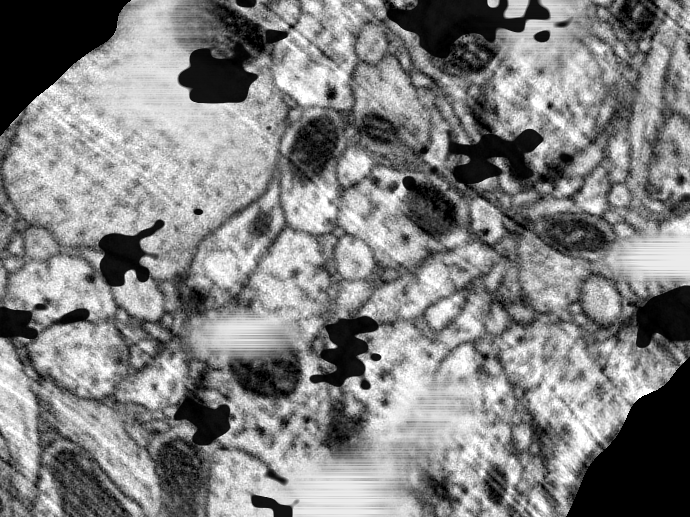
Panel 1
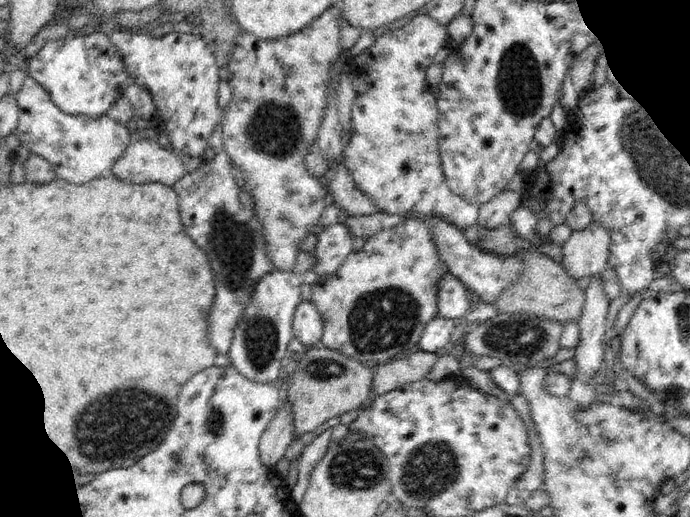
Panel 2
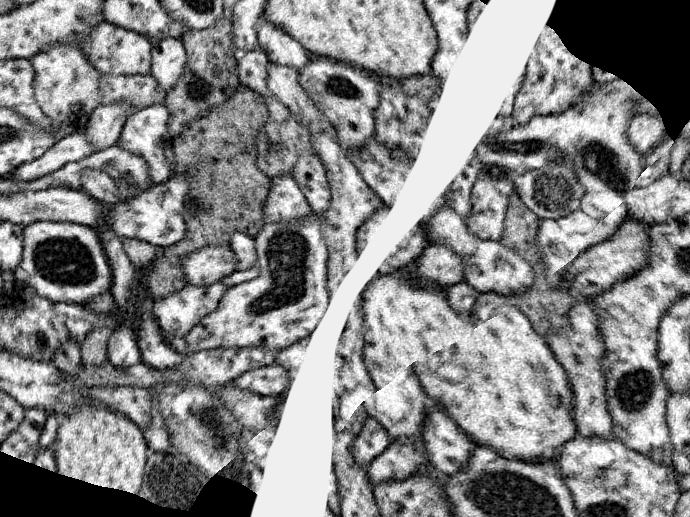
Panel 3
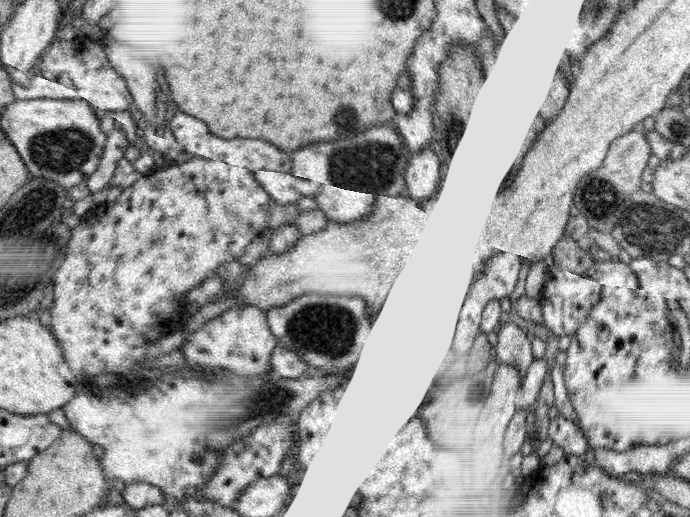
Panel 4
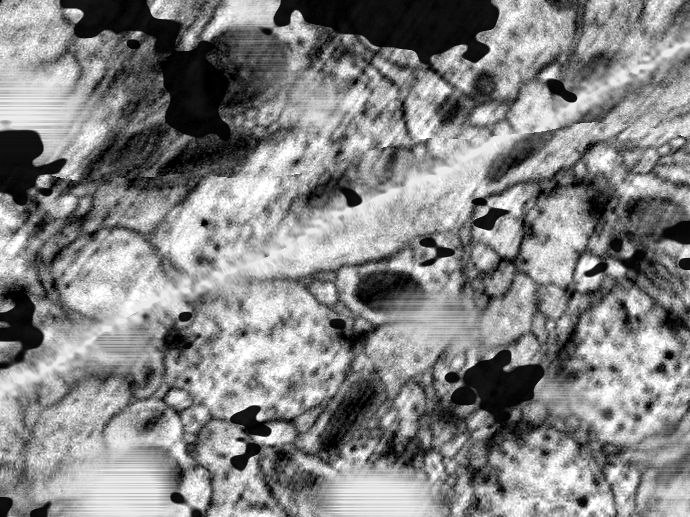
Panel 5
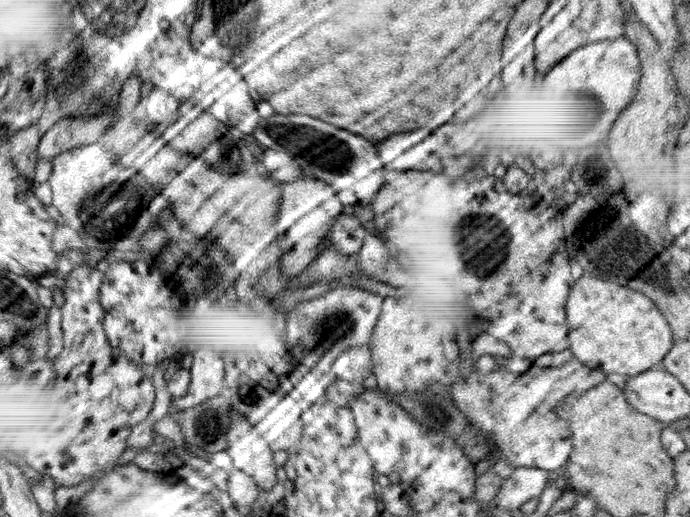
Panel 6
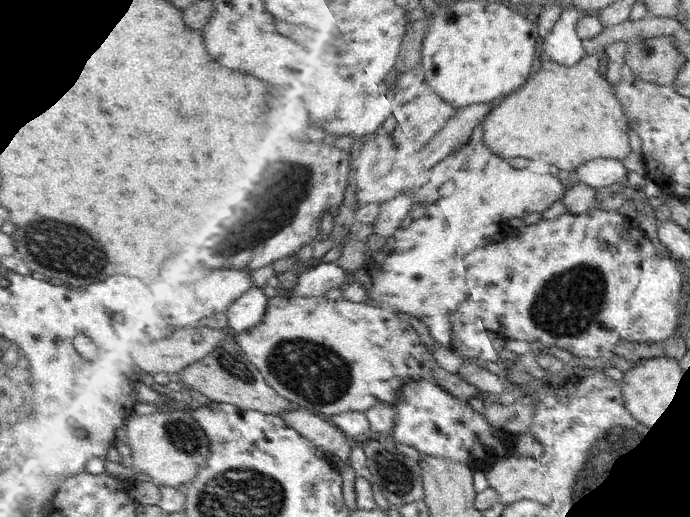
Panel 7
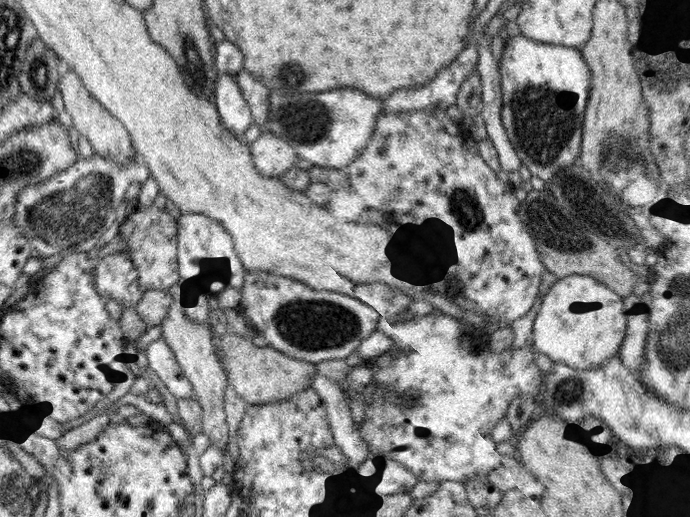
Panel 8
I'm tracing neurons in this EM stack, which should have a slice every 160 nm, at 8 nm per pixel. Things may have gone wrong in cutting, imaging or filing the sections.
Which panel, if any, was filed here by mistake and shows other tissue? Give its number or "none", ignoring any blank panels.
3

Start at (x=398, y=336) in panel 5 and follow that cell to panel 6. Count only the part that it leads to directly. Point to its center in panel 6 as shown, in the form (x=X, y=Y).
(x=277, y=419)

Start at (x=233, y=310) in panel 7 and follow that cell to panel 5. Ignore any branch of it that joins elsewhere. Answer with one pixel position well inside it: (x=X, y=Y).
(x=532, y=106)

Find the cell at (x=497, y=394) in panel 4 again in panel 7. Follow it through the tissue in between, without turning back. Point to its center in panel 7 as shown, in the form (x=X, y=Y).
(x=520, y=477)

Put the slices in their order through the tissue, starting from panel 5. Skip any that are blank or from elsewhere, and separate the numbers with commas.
5, 8, 4, 6, 1, 2, 7

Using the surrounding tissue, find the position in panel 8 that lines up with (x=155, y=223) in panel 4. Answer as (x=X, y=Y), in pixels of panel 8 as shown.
(x=469, y=195)

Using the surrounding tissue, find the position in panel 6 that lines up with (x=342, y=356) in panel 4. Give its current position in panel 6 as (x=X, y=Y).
(x=314, y=373)

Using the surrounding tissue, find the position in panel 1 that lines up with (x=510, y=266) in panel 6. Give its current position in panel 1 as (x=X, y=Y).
(x=266, y=401)

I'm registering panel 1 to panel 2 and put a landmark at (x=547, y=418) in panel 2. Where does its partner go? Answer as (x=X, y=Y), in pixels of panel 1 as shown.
(x=612, y=158)

